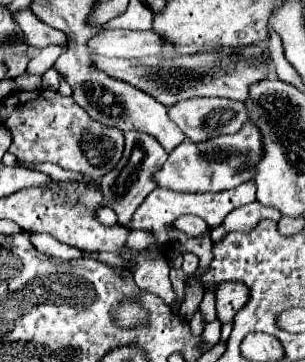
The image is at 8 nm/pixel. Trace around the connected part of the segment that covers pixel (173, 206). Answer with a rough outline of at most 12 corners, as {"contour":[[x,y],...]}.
{"contour":[[247,181],[219,193],[157,187],[135,211],[129,229],[155,235],[165,257],[169,227],[197,215],[215,229],[237,207],[255,201]]}

